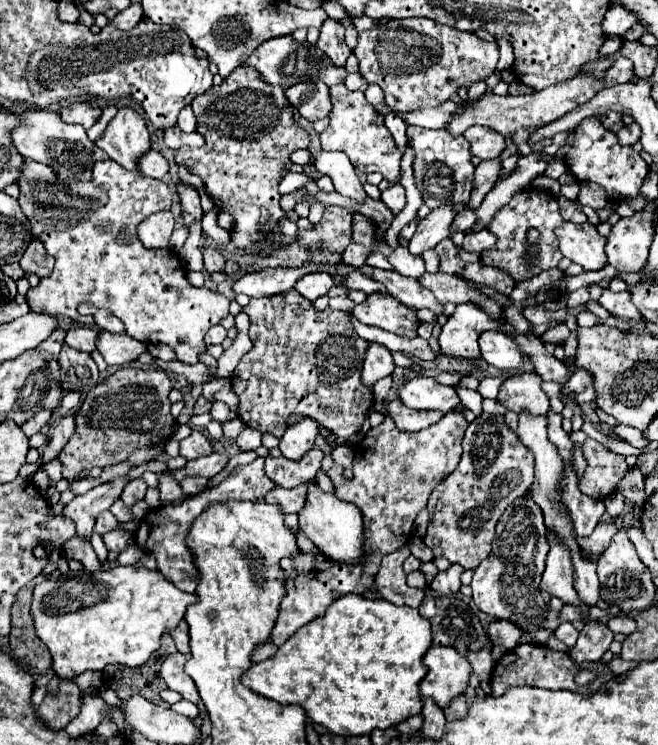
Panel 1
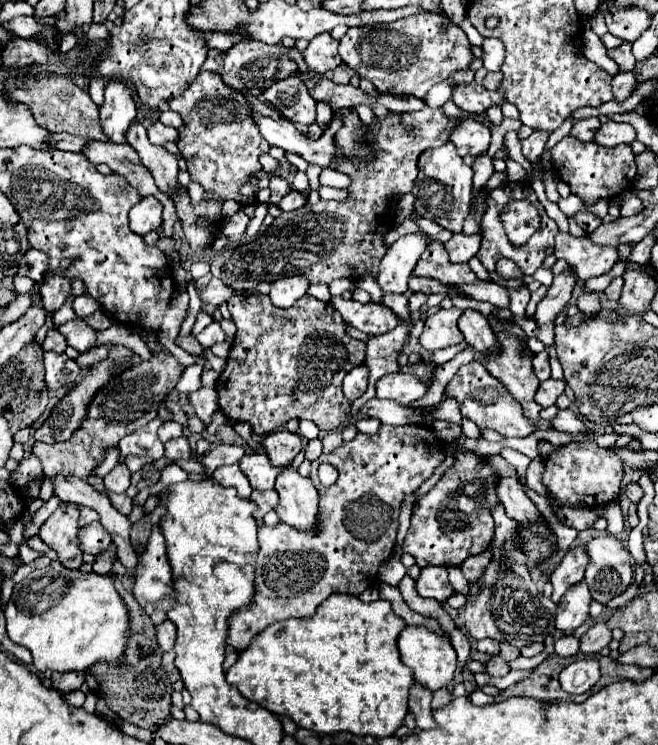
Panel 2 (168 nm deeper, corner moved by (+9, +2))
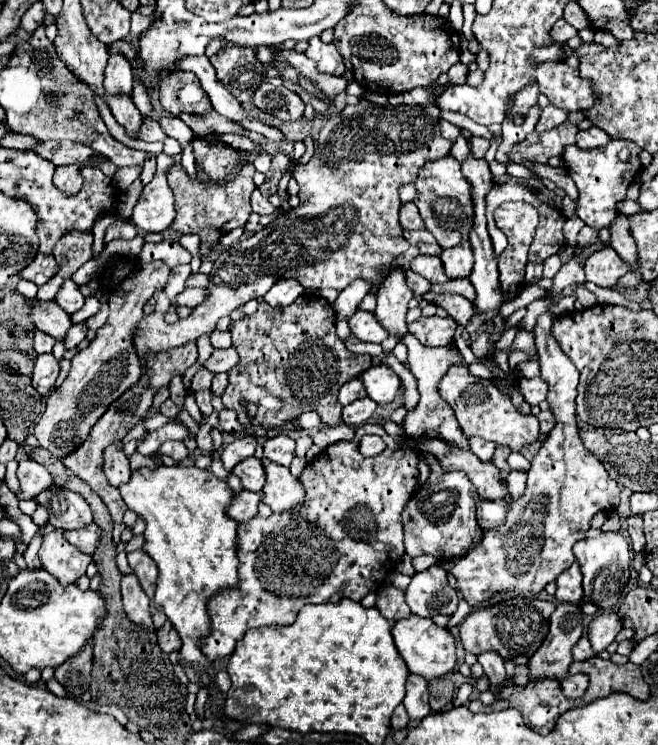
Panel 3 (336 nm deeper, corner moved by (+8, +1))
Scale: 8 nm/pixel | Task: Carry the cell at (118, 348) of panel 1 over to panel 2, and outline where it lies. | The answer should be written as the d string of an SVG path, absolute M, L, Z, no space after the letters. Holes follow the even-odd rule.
M71 320L65 322L59 328L61 334L65 334L65 338L69 340L69 346L73 346L75 350L89 352L95 344L97 344L97 330L93 330L91 326L87 326L83 320Z

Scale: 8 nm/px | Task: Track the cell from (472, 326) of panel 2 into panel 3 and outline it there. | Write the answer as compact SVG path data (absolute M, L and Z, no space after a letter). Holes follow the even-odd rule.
M424 293L422 295L424 301L442 307L458 325L466 325L470 321L470 317L474 315L474 305L462 297L462 295L454 295L454 293Z

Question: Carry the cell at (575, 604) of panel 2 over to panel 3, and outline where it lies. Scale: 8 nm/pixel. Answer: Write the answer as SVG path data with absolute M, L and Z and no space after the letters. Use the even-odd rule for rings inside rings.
M558 603L556 611L550 617L550 631L544 639L544 643L540 645L540 649L528 659L528 679L530 683L542 681L542 679L556 679L562 681L568 677L568 667L574 661L572 659L572 647L576 645L576 641L582 637L584 625L582 625L582 613L580 613L580 605L562 605Z

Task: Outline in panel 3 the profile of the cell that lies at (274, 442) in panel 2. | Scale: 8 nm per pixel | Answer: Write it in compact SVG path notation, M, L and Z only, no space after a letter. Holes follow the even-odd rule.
M276 435L276 437L268 439L264 443L264 457L278 465L290 467L292 459L294 459L294 439L288 435Z

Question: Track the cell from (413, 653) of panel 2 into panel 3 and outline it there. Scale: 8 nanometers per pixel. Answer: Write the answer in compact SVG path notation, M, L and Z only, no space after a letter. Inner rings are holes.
M418 615L400 619L392 627L392 637L394 637L394 643L396 643L402 659L408 665L408 671L422 675L428 681L430 679L438 679L438 677L446 677L456 665L454 637L450 635L448 629L438 627L432 619L424 619L424 617L418 617Z

